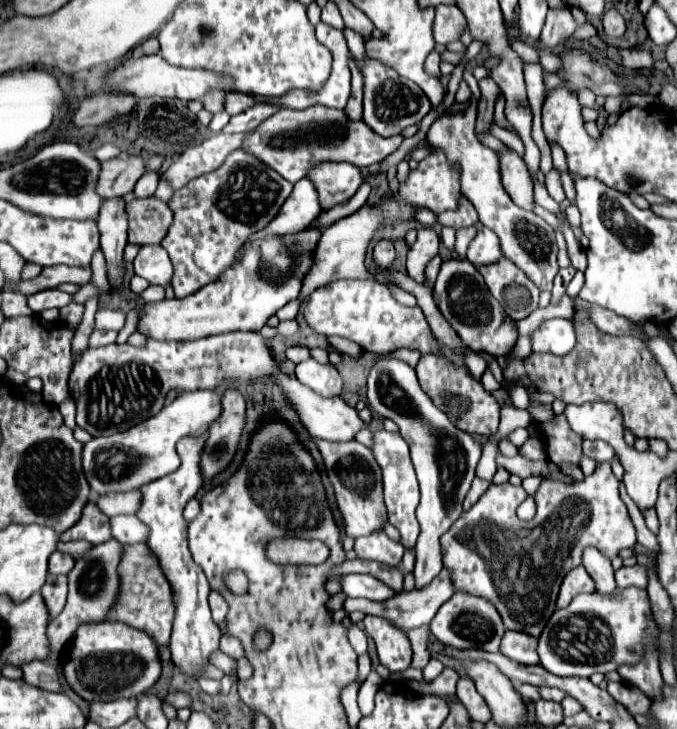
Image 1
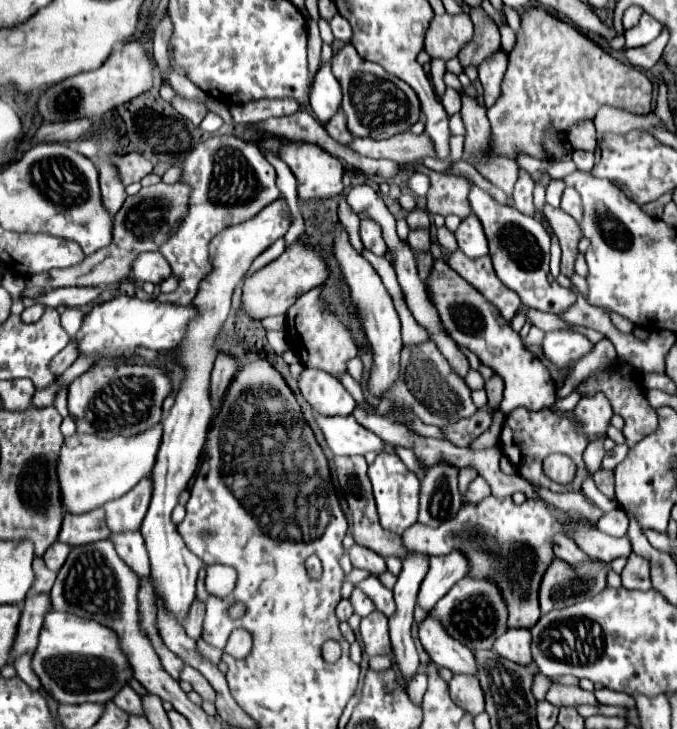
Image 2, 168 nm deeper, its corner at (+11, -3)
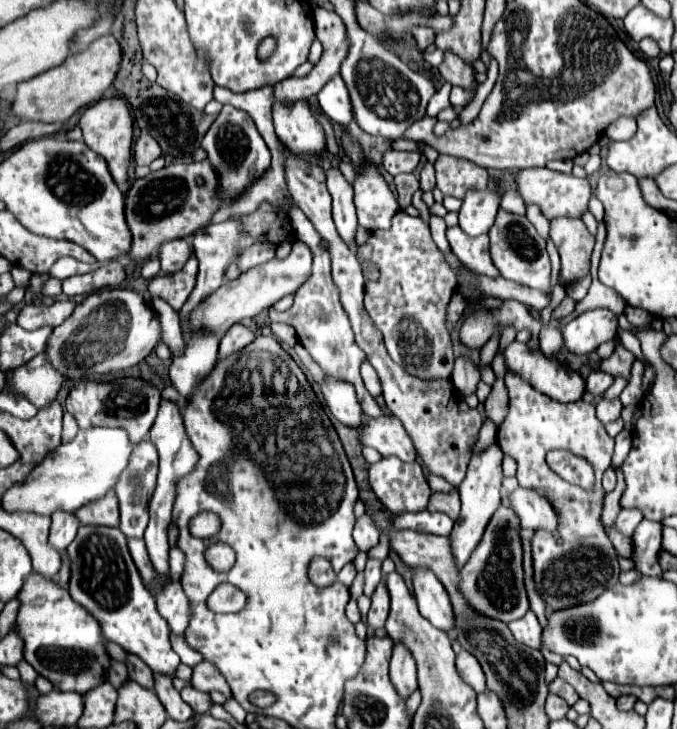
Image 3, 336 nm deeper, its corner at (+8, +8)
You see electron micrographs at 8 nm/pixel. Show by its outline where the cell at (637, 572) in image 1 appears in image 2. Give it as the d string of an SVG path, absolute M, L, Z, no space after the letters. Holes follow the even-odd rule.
M631 552L627 558L627 566L621 572L623 586L625 588L637 588L637 590L649 590L651 588L651 576L649 576L649 562Z

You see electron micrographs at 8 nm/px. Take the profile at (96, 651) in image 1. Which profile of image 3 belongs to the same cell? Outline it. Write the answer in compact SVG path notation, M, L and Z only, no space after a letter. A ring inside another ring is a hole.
M30 573L18 593L18 599L20 611L16 631L24 639L24 659L38 675L50 679L50 683L60 691L74 691L80 695L106 681L112 659L106 651L106 639L100 631L100 623L82 605L76 605L66 589L38 573Z

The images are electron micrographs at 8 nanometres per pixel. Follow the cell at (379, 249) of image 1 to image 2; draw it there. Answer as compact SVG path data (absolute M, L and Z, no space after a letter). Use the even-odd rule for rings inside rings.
M363 218L361 226L359 226L359 236L361 236L363 246L369 248L373 254L383 256L387 252L387 244L385 244L385 240L381 236L381 226L375 220Z

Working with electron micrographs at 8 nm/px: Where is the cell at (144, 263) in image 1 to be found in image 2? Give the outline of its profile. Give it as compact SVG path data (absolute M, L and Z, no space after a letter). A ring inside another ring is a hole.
M147 252L147 254L141 254L133 262L131 276L139 282L159 284L159 282L163 282L165 278L171 276L171 266L161 252Z

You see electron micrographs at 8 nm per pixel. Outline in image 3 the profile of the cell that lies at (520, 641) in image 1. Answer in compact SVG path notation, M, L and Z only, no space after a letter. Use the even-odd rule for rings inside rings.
M528 611L522 619L508 623L508 629L512 631L514 639L520 641L522 645L528 645L532 649L540 647L542 627L540 627L540 623L538 623L538 619L536 619L536 615L532 611Z

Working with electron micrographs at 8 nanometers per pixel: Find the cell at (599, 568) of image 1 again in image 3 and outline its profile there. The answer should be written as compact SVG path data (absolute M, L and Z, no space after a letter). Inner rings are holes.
M518 487L516 491L512 491L510 495L512 507L520 517L520 523L524 529L530 531L538 531L538 529L546 529L546 531L554 531L558 527L558 517L556 511L552 509L552 505L538 495L534 489L524 489Z

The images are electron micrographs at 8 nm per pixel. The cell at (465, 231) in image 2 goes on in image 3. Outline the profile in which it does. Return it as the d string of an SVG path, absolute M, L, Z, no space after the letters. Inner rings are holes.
M492 189L468 191L460 209L460 229L470 237L488 233L494 225L500 205L500 193Z

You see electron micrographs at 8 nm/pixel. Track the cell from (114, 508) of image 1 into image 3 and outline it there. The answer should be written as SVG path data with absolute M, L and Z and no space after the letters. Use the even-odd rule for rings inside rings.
M140 441L132 453L132 459L126 471L120 475L116 483L116 495L120 501L120 529L126 537L142 537L148 525L148 501L152 499L152 489L156 487L158 475L158 453L150 441Z

